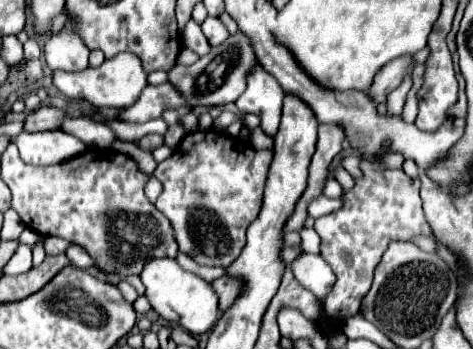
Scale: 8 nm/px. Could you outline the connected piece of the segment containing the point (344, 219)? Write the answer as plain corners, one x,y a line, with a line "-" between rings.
365,157
359,167
363,175
355,179
353,189
343,193
343,207
315,219
315,231
321,237
321,257
337,277
333,289
319,301
321,315
317,323
323,329
341,329
347,317
357,315
361,299
371,287
373,271
391,241
411,241
415,235
433,235
421,207
421,181
407,177
403,169
389,169
375,157

